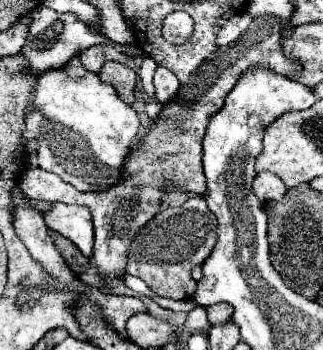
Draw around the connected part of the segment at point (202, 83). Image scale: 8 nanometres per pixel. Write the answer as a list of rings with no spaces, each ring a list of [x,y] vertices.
[[[274,18],[252,20],[238,42],[226,48],[218,48],[214,54],[210,54],[210,58],[206,58],[206,62],[194,72],[194,78],[190,78],[186,86],[180,86],[174,102],[164,104],[164,112],[160,114],[158,122],[146,136],[142,136],[142,144],[134,150],[134,154],[130,154],[130,162],[126,162],[126,182],[120,182],[118,186],[112,186],[104,192],[80,192],[74,186],[62,182],[56,174],[34,168],[26,170],[20,176],[20,190],[32,200],[86,206],[94,218],[96,236],[92,258],[98,266],[98,276],[102,280],[122,278],[126,274],[130,244],[134,242],[138,230],[158,212],[166,188],[178,186],[200,196],[206,194],[206,176],[202,170],[202,138],[208,126],[208,118],[224,106],[224,98],[234,88],[238,76],[256,64],[266,64],[282,75],[302,71],[300,63],[288,61],[282,54],[280,28]]]

